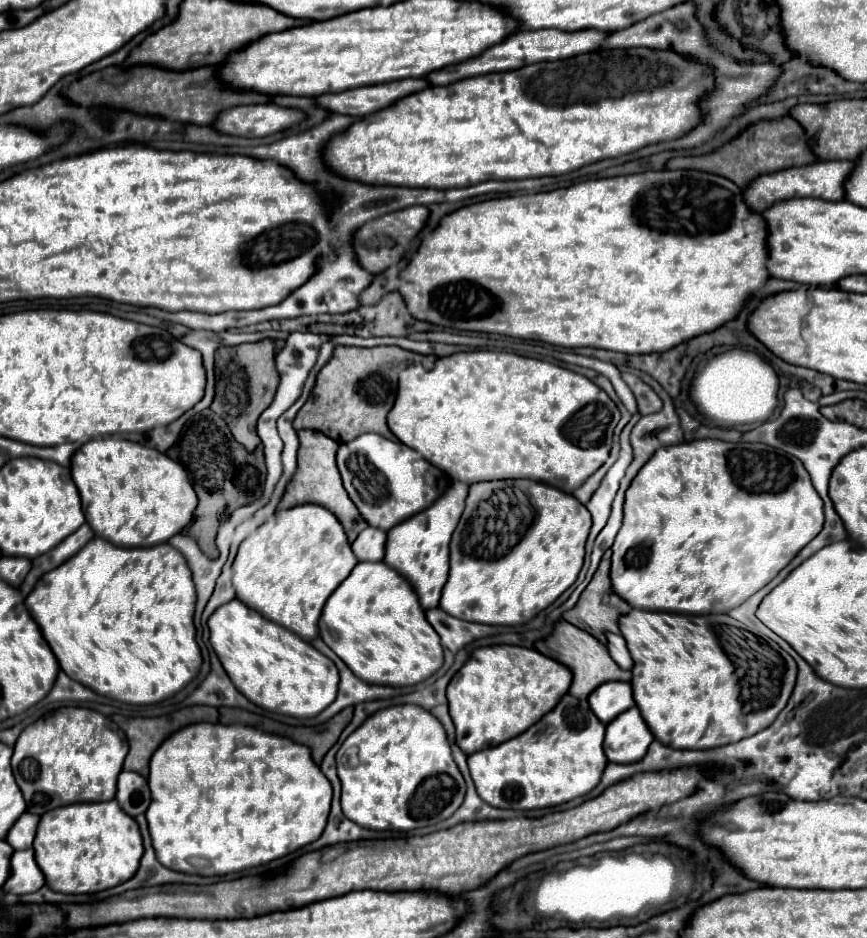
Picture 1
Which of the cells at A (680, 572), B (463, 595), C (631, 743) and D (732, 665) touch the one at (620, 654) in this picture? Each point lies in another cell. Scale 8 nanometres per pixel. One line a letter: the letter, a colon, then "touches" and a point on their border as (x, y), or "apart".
A: apart
B: apart
C: apart
D: touches (627, 648)

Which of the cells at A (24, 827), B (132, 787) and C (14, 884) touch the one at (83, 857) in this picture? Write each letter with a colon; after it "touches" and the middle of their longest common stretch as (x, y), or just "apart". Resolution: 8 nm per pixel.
A: touches (35, 831)
B: touches (122, 809)
C: touches (38, 865)

